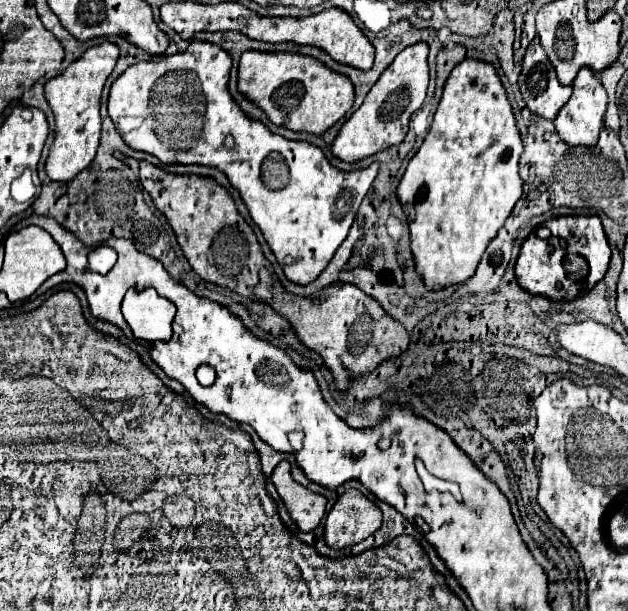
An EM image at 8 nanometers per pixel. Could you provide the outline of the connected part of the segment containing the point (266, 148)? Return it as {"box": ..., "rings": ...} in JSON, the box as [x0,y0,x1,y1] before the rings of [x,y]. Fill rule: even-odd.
{"box":[109,40,379,284],"rings":[[[203,40],[191,42],[185,52],[175,56],[137,62],[113,82],[109,94],[109,116],[115,124],[125,116],[143,118],[141,128],[121,134],[123,142],[133,150],[147,152],[163,164],[203,164],[221,170],[229,178],[231,186],[241,194],[253,222],[259,226],[285,276],[295,284],[309,284],[325,270],[335,250],[347,238],[357,208],[377,176],[379,164],[373,162],[363,170],[341,172],[327,162],[321,148],[309,142],[293,142],[279,134],[271,134],[259,120],[245,116],[233,102],[227,90],[229,70],[231,56],[227,56],[221,46]]]}

